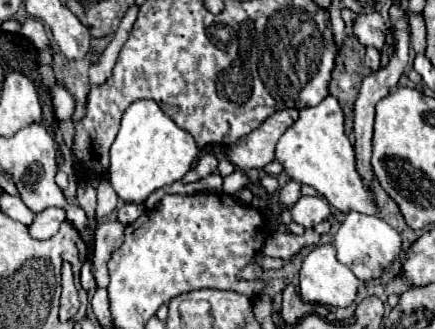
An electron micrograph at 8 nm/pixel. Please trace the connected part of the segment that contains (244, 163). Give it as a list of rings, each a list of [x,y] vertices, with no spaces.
[[[281,109],[273,117],[269,117],[259,129],[251,131],[235,145],[227,147],[229,161],[243,171],[249,169],[263,169],[271,161],[275,161],[275,143],[295,123],[299,117],[297,109]]]

